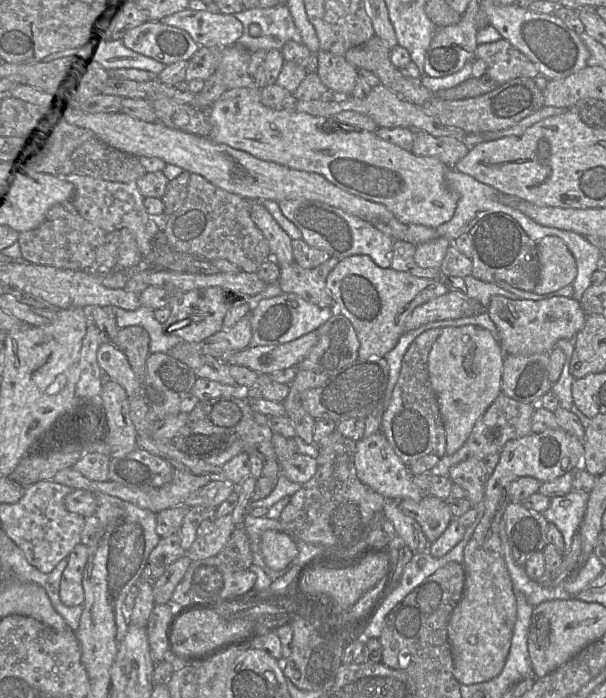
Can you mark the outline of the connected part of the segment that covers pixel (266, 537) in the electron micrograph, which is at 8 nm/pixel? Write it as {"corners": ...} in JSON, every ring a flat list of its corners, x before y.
{"corners":[[266,530,261,537,261,550,268,567,286,568,298,555,295,540,285,532]]}

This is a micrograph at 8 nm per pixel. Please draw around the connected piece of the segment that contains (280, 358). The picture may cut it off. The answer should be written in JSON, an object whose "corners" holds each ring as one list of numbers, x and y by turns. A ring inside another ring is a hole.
{"corners":[[317,330,281,345,247,347,226,358,229,365,247,367,258,374,272,374,299,363,317,343]]}

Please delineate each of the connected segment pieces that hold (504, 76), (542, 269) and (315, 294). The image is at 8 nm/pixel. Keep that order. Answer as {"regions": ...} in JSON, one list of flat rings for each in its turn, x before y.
{"regions":[[[503,38,496,42,478,45,475,59,485,62,487,68,485,75,498,85,515,78,535,79,540,75,536,65]],[[545,236,537,244,539,280,534,292,549,294,571,285,577,275,577,264,564,241,557,236]],[[330,257,321,265,305,269,296,262,280,267,279,287,283,293,293,293,321,308,332,307,333,298,326,287,329,273,341,259]]]}

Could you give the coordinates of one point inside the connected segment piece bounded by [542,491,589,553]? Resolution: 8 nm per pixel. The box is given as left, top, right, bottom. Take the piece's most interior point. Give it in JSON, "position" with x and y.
{"position":[566,512]}

